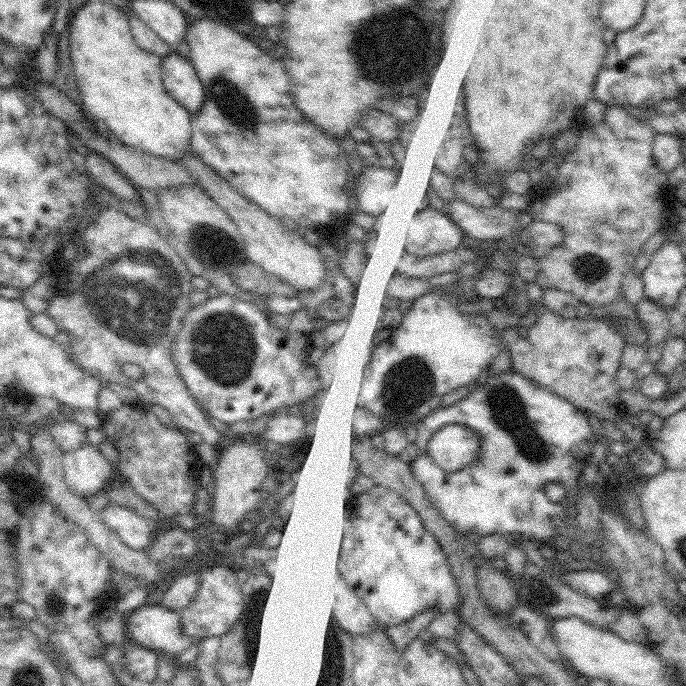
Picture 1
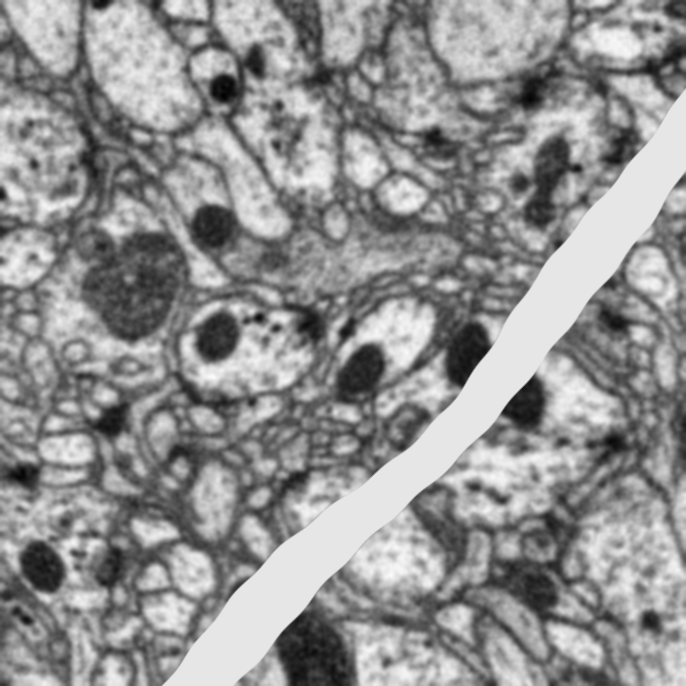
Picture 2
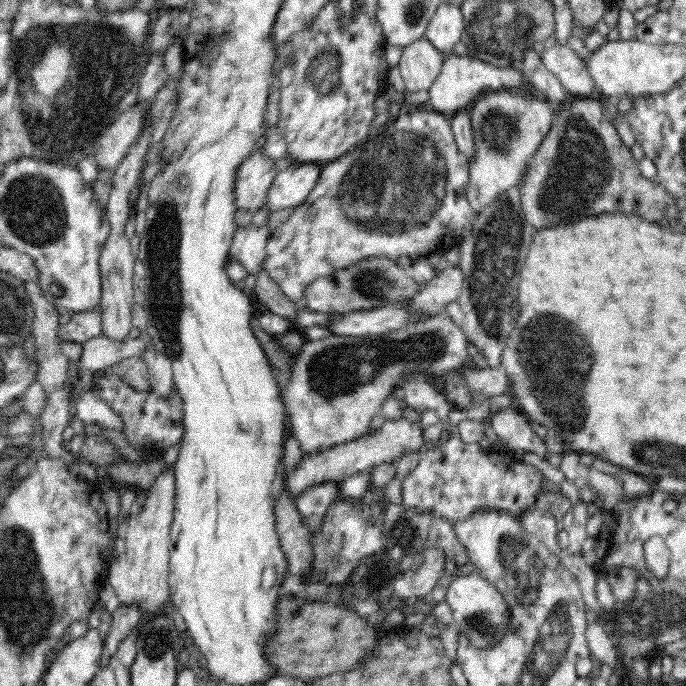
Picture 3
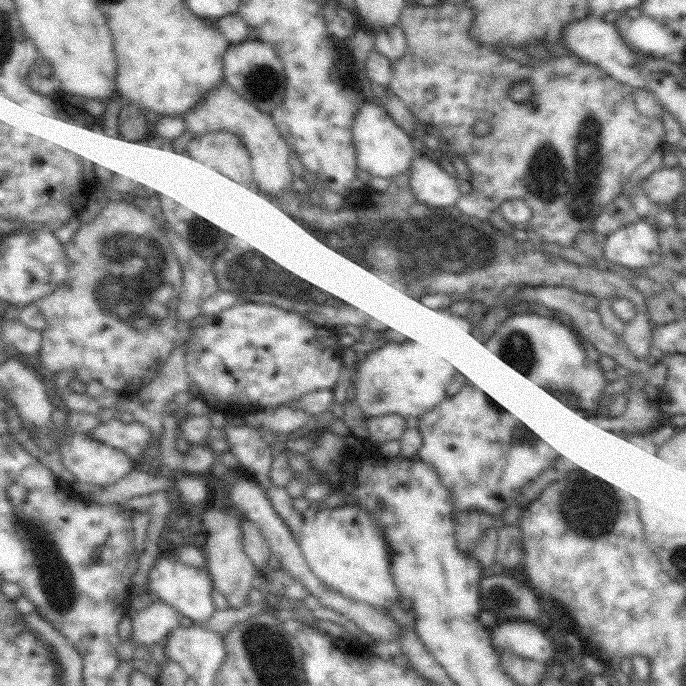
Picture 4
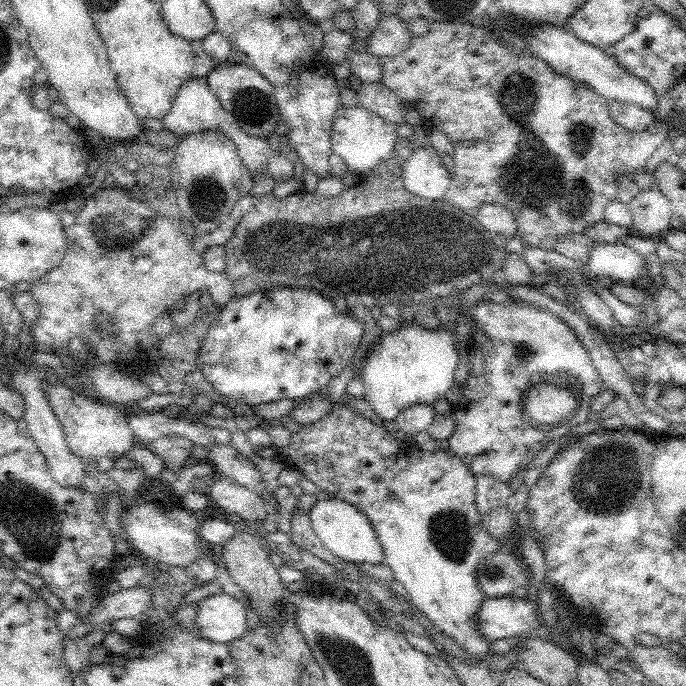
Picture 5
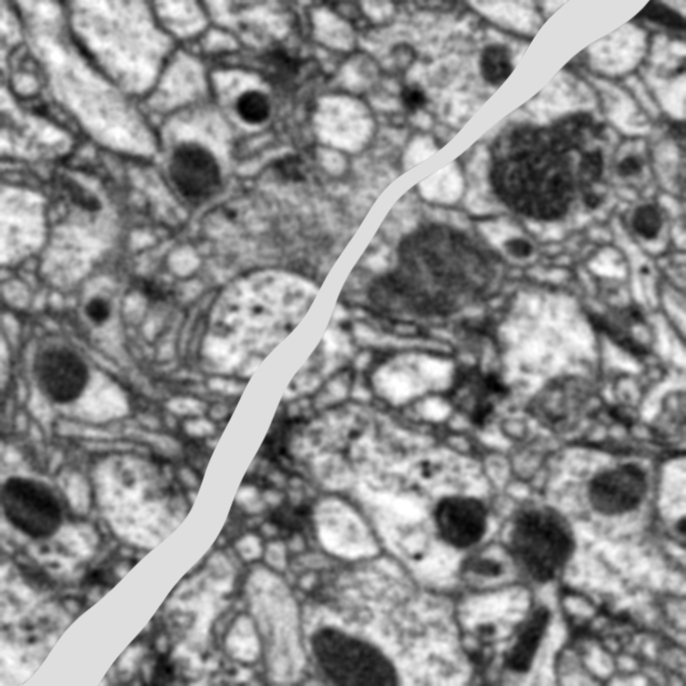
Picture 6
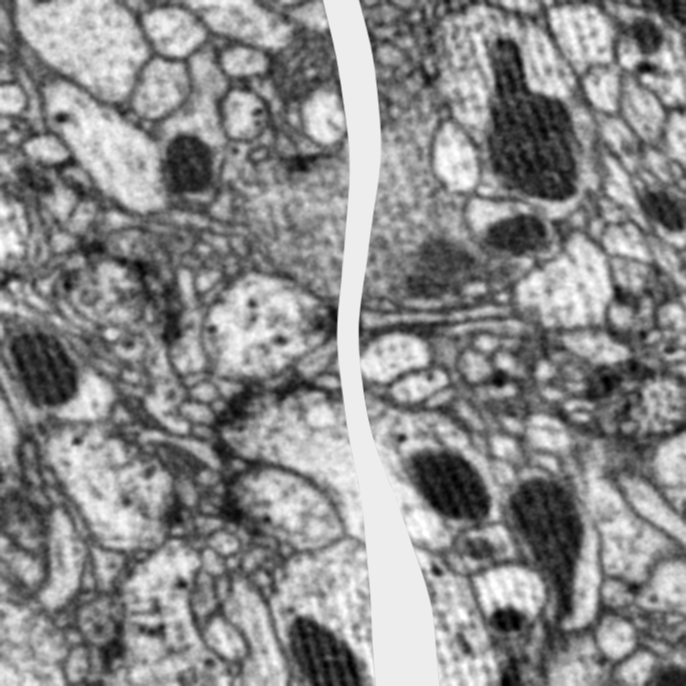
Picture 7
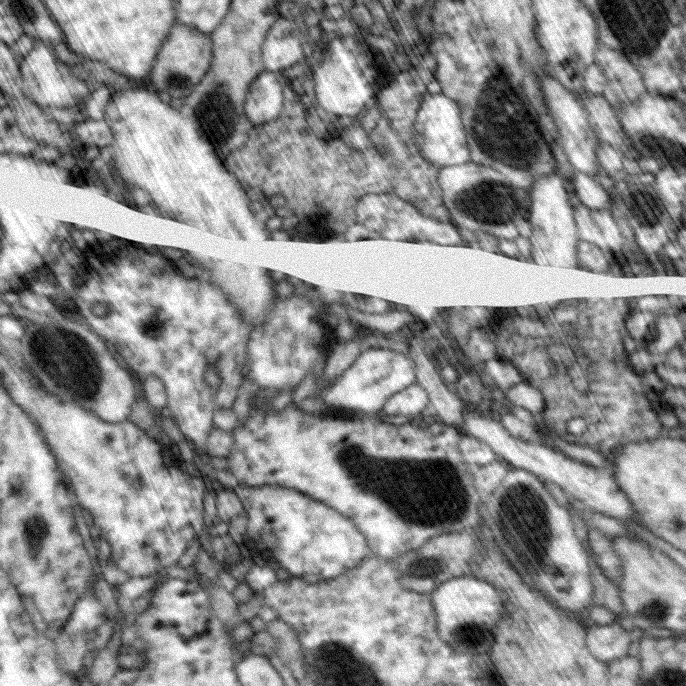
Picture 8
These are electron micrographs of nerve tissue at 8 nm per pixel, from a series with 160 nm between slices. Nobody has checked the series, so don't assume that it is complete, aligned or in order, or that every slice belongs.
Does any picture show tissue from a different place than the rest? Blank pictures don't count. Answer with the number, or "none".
3

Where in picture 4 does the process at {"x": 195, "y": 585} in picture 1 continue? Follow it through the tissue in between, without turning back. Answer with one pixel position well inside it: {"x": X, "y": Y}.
{"x": 156, "y": 619}

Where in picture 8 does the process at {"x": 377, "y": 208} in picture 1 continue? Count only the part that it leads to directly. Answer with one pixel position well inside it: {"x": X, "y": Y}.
{"x": 351, "y": 72}

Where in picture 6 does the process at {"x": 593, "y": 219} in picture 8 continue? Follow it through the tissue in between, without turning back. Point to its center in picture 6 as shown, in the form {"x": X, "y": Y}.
{"x": 608, "y": 263}

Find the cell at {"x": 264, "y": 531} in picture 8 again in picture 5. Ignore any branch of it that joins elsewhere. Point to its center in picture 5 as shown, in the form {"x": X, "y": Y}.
{"x": 347, "y": 533}

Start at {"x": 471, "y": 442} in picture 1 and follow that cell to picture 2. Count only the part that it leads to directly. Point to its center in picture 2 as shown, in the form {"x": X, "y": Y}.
{"x": 399, "y": 429}

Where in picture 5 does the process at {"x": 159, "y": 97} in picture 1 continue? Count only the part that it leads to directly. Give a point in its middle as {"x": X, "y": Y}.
{"x": 151, "y": 67}

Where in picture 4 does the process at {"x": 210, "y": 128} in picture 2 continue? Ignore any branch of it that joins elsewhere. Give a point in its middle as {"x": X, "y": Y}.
{"x": 220, "y": 111}

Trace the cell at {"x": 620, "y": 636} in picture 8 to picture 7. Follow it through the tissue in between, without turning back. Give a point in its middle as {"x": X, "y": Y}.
{"x": 617, "y": 638}

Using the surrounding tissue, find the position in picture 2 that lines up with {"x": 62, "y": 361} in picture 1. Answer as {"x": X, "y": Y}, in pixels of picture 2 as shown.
{"x": 49, "y": 366}

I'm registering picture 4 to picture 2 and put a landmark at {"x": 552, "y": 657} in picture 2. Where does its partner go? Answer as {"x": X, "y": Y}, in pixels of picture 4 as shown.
{"x": 527, "y": 670}

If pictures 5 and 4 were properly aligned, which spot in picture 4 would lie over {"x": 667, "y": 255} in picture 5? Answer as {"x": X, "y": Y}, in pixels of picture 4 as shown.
{"x": 668, "y": 235}

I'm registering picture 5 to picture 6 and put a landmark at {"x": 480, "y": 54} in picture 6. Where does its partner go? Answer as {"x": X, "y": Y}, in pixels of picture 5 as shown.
{"x": 498, "y": 67}

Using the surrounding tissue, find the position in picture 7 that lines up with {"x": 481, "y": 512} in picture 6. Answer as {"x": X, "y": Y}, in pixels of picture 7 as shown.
{"x": 485, "y": 499}

